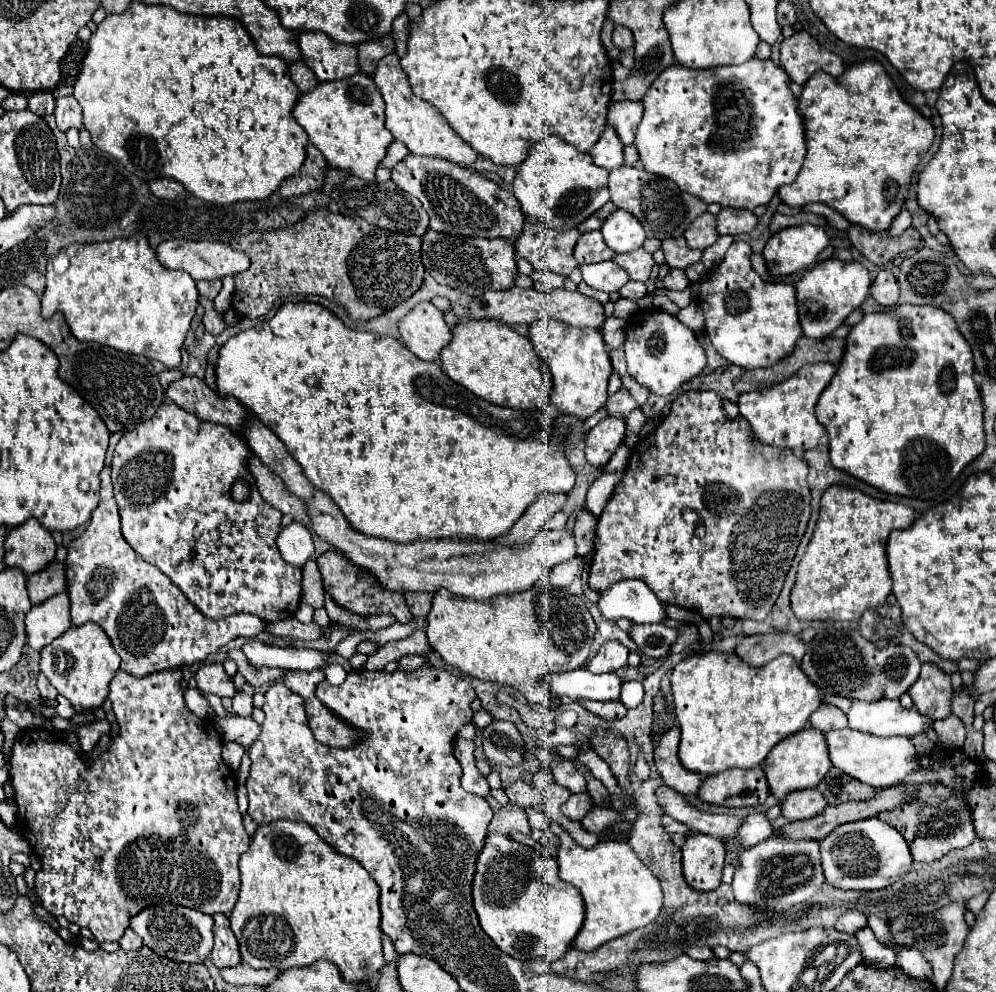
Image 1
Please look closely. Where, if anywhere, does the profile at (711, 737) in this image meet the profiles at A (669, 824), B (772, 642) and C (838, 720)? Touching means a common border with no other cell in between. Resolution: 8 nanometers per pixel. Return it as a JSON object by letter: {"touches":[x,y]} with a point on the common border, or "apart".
{"A":"apart","B":{"touches":[767,662]},"C":{"touches":[813,712]}}

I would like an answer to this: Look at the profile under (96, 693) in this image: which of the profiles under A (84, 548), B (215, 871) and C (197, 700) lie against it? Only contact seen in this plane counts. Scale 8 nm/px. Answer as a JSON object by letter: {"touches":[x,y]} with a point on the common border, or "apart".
{"A":{"touches":[107,637]},"B":{"touches":[110,681]},"C":"apart"}

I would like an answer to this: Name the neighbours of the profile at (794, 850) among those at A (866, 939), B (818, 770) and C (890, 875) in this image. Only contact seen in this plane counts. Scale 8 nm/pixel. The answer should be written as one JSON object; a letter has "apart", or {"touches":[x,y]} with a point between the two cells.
{"A":"apart","B":"apart","C":{"touches":[820,862]}}

